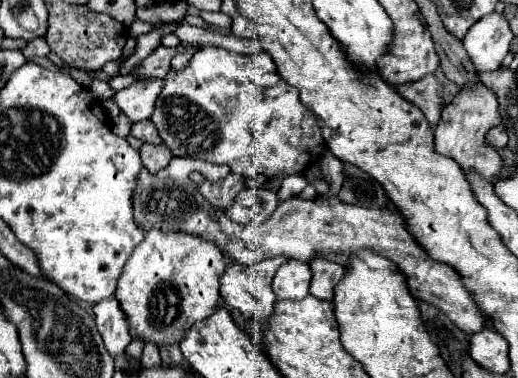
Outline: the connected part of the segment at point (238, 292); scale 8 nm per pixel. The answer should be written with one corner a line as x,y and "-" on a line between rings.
276,256
276,258
268,258
262,260
254,266
242,266
242,264
228,264
224,276
220,278
220,296
226,300
228,306
240,310
242,314
246,314
248,318
252,318
254,322
262,322
266,324
274,312
274,302
276,302
276,294
272,292
272,278
276,274
276,270
286,262
286,256

